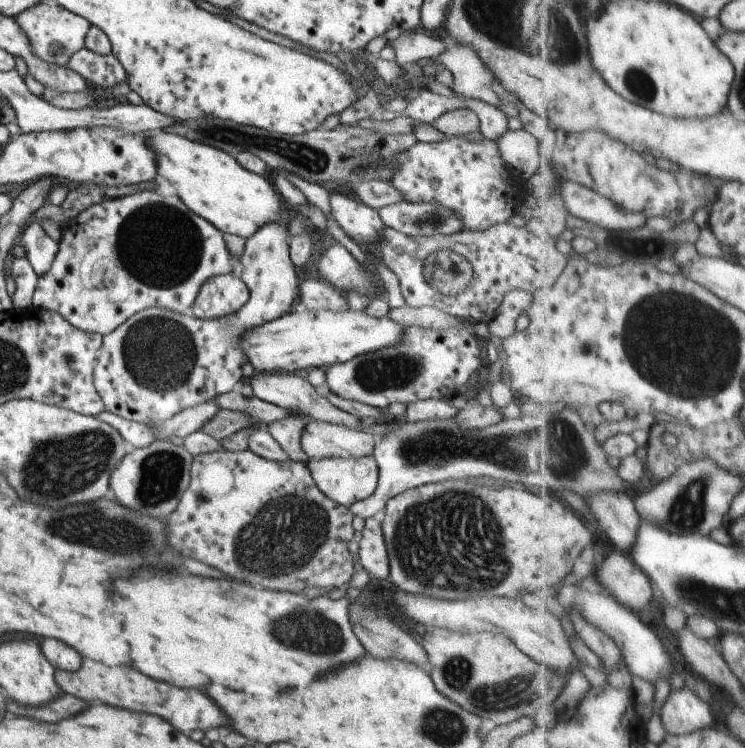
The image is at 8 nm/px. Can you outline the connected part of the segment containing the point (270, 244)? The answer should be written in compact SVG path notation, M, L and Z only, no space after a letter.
M281 219L269 221L244 239L243 252L239 258L239 278L247 287L248 299L238 311L221 319L196 319L191 316L191 312L179 314L159 307L149 307L132 314L102 338L97 360L92 366L92 383L106 411L136 423L166 421L183 409L208 403L219 395L238 389L249 373L241 346L246 330L287 314L291 311L291 302L296 298L298 283L289 256L290 233L287 226Z

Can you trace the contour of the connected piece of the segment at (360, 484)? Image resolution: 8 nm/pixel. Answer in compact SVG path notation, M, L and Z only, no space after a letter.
M371 455L360 458L308 461L316 487L333 502L346 507L362 501L375 490L378 466Z

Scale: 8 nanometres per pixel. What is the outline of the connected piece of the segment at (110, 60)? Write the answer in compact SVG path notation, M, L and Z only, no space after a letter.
M83 46L71 55L67 67L92 86L111 88L127 83L125 69L111 53L95 54Z

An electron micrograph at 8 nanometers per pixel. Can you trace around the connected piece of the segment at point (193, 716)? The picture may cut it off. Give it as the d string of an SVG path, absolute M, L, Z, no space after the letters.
M81 658L81 666L77 672L55 670L53 678L55 678L55 684L63 692L67 692L67 694L71 694L83 702L101 702L101 704L107 704L113 708L159 714L163 718L173 720L171 724L179 732L191 732L193 728L199 728L199 730L219 728L227 722L223 712L201 692L175 688L175 686L169 686L163 682L155 682L155 680L143 676L141 672L137 672L129 666L107 666L103 662L93 662L93 660Z

